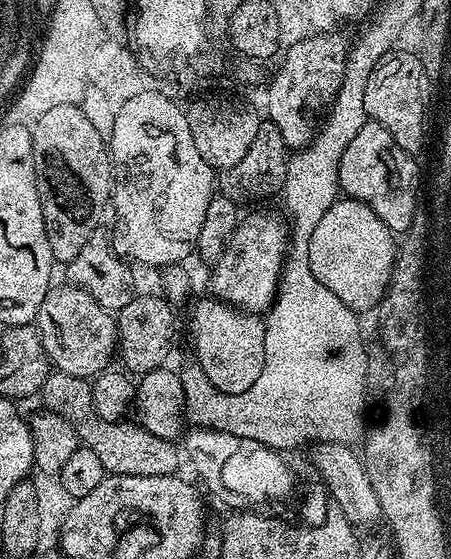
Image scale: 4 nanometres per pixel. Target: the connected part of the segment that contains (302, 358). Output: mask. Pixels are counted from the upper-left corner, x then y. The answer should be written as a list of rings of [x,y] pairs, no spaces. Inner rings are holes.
[[[353,67],[345,69],[343,84],[335,94],[337,107],[327,108],[314,141],[296,150],[287,160],[281,200],[289,220],[289,242],[287,256],[283,258],[279,291],[265,319],[265,365],[261,377],[257,377],[245,393],[225,393],[209,381],[199,366],[182,368],[179,380],[185,389],[186,418],[190,422],[192,419],[191,423],[198,428],[252,438],[274,449],[303,447],[306,443],[351,445],[355,438],[358,440],[364,434],[360,416],[368,394],[367,355],[355,328],[361,319],[358,314],[347,319],[351,308],[333,293],[333,289],[325,289],[325,285],[313,277],[306,256],[317,221],[329,213],[340,194],[341,153],[345,153],[349,141],[357,137],[357,129],[368,122],[365,93],[357,93],[357,89],[365,89],[359,79],[361,75],[369,73],[355,73]]]

